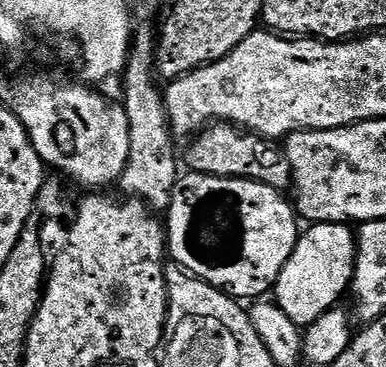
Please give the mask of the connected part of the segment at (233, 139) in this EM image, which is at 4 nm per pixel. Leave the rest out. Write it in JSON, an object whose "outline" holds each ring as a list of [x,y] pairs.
{"outline":[[[212,123],[206,126],[191,143],[187,149],[186,165],[190,172],[214,177],[240,177],[246,181],[265,183],[280,191],[292,188],[291,168],[286,152],[280,146],[279,149],[275,146],[278,144],[260,137],[257,133],[240,131],[230,123]]]}

